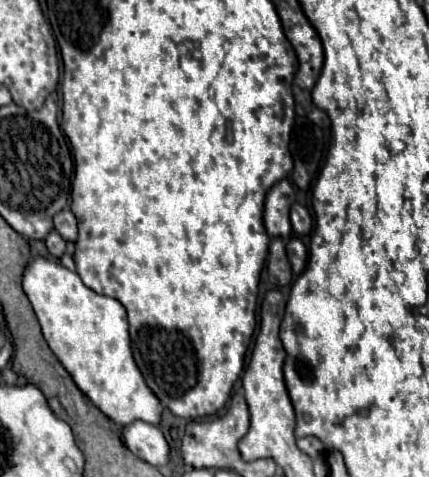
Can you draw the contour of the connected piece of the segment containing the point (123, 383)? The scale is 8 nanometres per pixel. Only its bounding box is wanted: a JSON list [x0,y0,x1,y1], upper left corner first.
[25,256,163,428]

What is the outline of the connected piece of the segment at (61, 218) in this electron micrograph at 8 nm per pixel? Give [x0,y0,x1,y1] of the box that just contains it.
[53,208,77,242]

